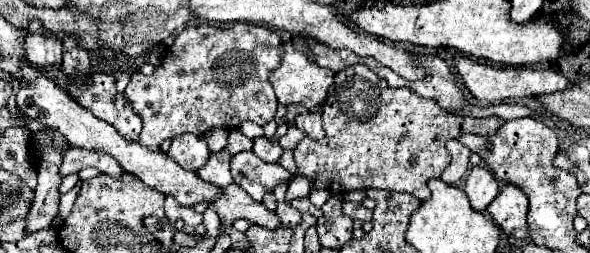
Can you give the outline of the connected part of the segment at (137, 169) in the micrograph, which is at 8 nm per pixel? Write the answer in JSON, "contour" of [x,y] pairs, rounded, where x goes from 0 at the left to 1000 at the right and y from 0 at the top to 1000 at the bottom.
{"contour":[[[41,257],[41,304],[37,304],[37,344],[27,375],[27,407],[31,431],[37,447],[44,447],[54,470],[64,470],[92,510],[98,510],[119,565],[119,581],[142,581],[142,589],[173,589],[180,605],[186,605],[214,684],[224,684],[231,700],[237,700],[237,715],[244,715],[247,731],[268,747],[271,763],[292,771],[305,810],[332,810],[332,802],[359,802],[366,794],[380,755],[353,715],[342,715],[332,684],[305,668],[305,652],[298,636],[292,636],[288,613],[275,605],[271,589],[258,589],[258,581],[244,581],[234,557],[217,557],[210,534],[203,534],[197,518],[193,494],[169,478],[166,462],[159,462],[149,431],[129,415],[129,399],[122,399],[115,383],[115,368],[108,368],[105,352],[98,352],[92,336],[92,320],[81,320],[78,304],[71,304],[68,281],[54,273],[51,257]]]}

